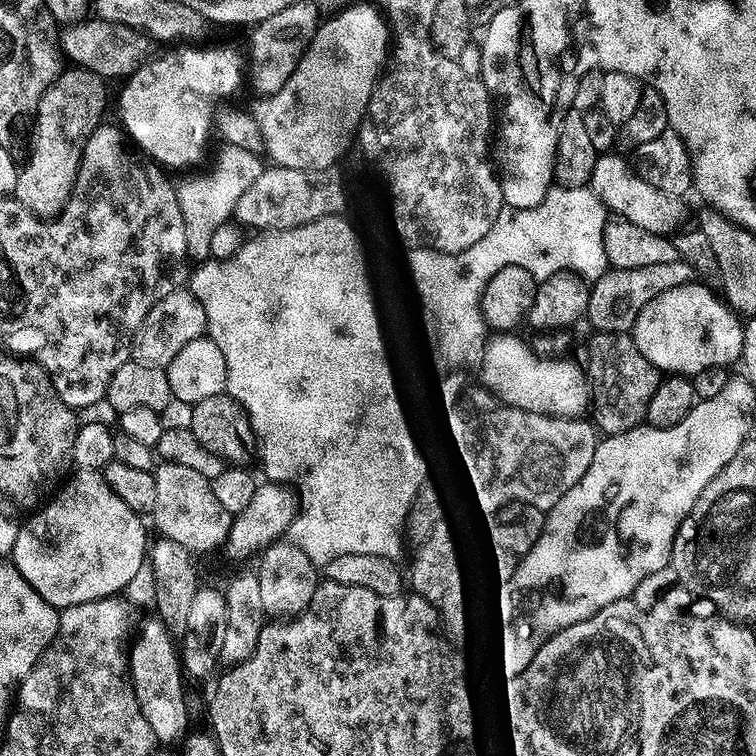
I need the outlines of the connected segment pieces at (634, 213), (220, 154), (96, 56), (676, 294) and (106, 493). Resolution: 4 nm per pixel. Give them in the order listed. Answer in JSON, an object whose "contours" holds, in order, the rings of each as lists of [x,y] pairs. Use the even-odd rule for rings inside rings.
{"contours":[[[[602,154],[597,157],[590,187],[604,203],[609,213],[634,222],[634,226],[642,226],[642,230],[672,234],[672,231],[684,220],[685,201],[678,196],[666,194],[666,190],[658,190],[647,178],[640,175],[631,163],[628,164],[617,154]]],[[[225,143],[216,152],[216,161],[212,164],[212,172],[200,176],[197,180],[188,180],[184,192],[178,196],[179,216],[183,224],[183,233],[188,247],[187,255],[205,257],[210,244],[210,234],[218,230],[218,226],[228,224],[236,211],[238,198],[246,194],[246,189],[258,178],[262,171],[260,160],[249,147]]],[[[87,19],[72,23],[58,32],[58,47],[69,65],[85,68],[95,76],[119,81],[133,75],[153,55],[154,42],[149,36],[130,30],[128,26],[110,24],[105,20]],[[90,20],[90,21],[89,21]],[[69,60],[69,61],[68,61]],[[120,76],[120,77],[119,77]]],[[[683,284],[658,294],[634,322],[632,341],[662,374],[691,378],[707,368],[728,368],[743,357],[745,321],[704,284]]],[[[81,468],[73,473],[68,485],[65,483],[43,507],[25,519],[29,520],[24,525],[21,523],[17,527],[10,553],[10,562],[18,574],[22,574],[29,586],[57,610],[123,593],[130,578],[146,563],[146,540],[144,544],[141,517],[113,495],[100,472]]]]}

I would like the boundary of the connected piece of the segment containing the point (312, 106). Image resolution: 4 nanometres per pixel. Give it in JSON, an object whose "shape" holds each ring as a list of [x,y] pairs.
{"shape":[[[355,2],[342,11],[329,15],[327,19],[317,28],[314,38],[309,42],[308,48],[302,54],[298,66],[294,66],[294,74],[286,78],[286,86],[278,90],[273,96],[267,97],[264,113],[258,116],[258,139],[264,143],[264,148],[268,151],[268,156],[273,165],[278,168],[289,168],[299,172],[317,172],[323,168],[335,168],[347,157],[355,139],[357,132],[360,131],[360,124],[364,121],[364,116],[368,113],[368,103],[375,92],[377,81],[380,80],[386,65],[390,60],[390,24],[386,19],[385,13],[375,4],[361,4]]]}

